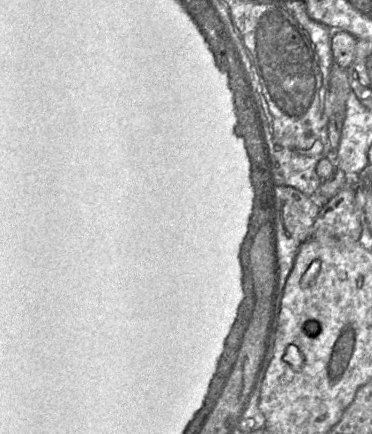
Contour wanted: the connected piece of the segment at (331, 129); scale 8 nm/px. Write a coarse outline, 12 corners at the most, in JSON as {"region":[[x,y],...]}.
{"region":[[334,60],[330,71],[328,138],[340,142],[346,101],[352,91],[347,69]]}

